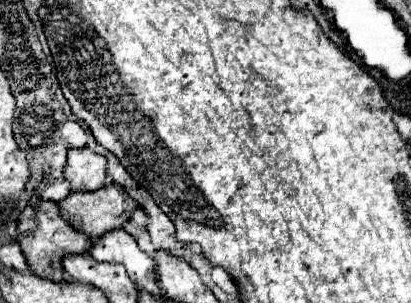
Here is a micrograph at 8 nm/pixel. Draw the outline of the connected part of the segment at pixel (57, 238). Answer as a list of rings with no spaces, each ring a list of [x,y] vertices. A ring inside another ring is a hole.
[[[33,195],[33,199],[29,203],[33,205],[33,215],[27,215],[27,217],[33,219],[33,229],[17,229],[17,241],[29,263],[29,269],[35,275],[61,283],[63,281],[63,257],[67,253],[87,253],[89,247],[93,245],[93,241],[85,233],[81,233],[75,227],[71,227],[69,223],[65,223],[65,219],[61,217],[59,205],[55,201],[45,201],[45,199]]]

